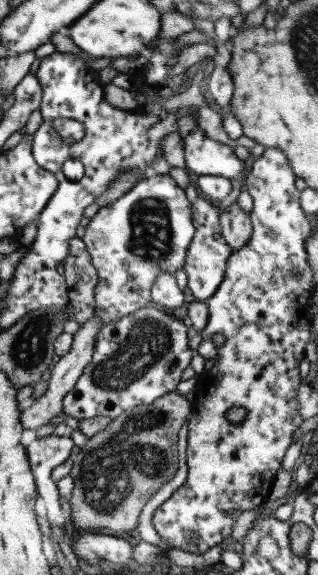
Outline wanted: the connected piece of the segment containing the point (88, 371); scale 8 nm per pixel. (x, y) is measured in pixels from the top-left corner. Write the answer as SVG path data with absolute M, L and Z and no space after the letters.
M150 302L145 307L117 321L103 325L103 328L97 331L92 346L91 360L82 370L73 389L63 396L63 415L69 415L78 422L99 416L112 420L132 406L150 405L155 399L176 391L177 384L181 382L181 371L189 366L189 361L193 356L187 342L187 326L183 321L156 310L155 305Z

